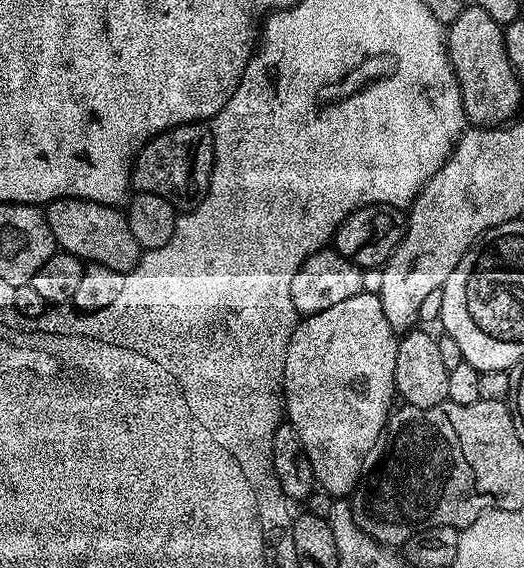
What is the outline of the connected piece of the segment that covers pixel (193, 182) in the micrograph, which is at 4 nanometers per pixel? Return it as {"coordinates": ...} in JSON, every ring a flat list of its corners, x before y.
{"coordinates":[[204,122,184,123,178,127,172,127,170,131,164,131,156,135,142,147,137,158,133,160,132,186,138,192,146,191,155,193,167,200,172,207,178,209,192,209,203,201,203,197,209,191,209,178,213,172,213,133]]}

